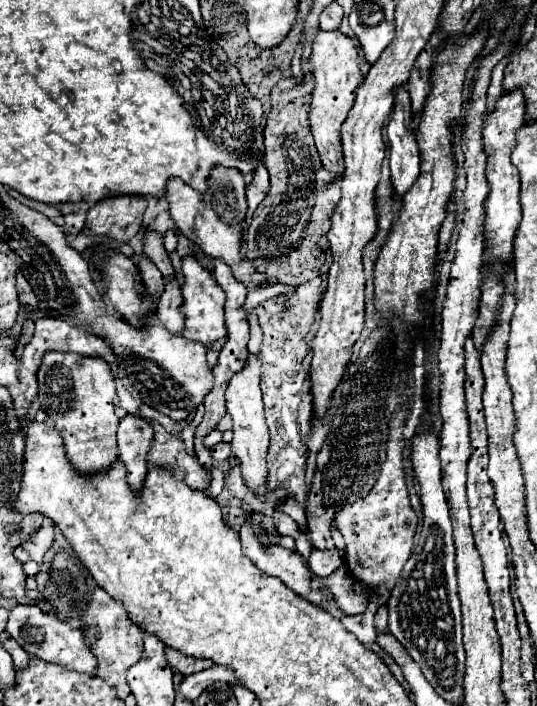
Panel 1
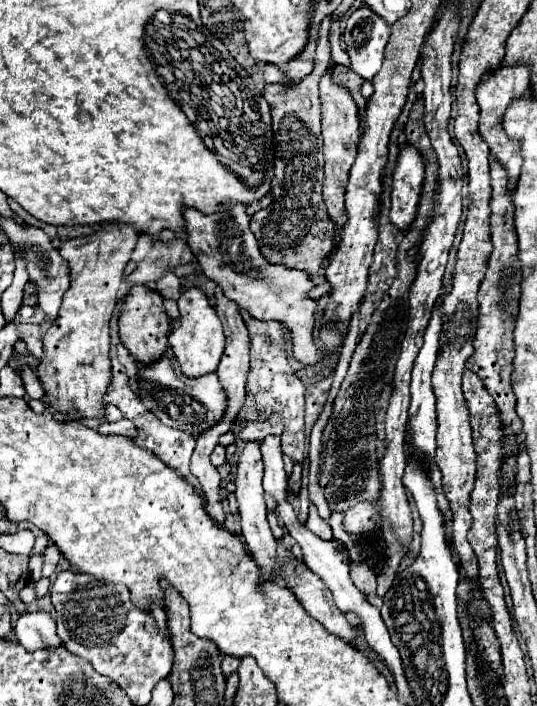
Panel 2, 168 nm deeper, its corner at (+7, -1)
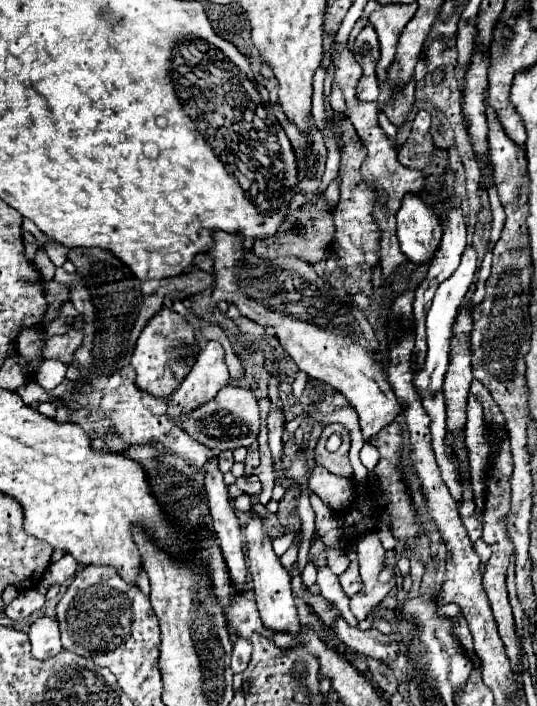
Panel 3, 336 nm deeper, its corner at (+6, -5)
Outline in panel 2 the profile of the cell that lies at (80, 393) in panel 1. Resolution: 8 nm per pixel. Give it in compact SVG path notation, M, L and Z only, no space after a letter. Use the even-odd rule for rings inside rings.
M103 224L103 228L91 236L61 244L61 256L71 268L71 286L63 296L57 320L43 336L45 358L37 368L37 376L45 388L49 404L59 410L69 410L65 414L69 420L105 422L103 396L111 380L109 320L117 304L123 270L131 260L135 244L137 232L123 224Z

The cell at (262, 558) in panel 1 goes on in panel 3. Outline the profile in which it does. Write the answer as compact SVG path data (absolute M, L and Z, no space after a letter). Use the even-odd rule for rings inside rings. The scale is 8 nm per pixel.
M338 616L334 620L332 632L344 644L344 648L348 648L352 652L360 652L360 654L376 658L376 660L394 660L396 658L396 652L398 652L396 640L378 630L360 630L356 626L350 626L342 616Z

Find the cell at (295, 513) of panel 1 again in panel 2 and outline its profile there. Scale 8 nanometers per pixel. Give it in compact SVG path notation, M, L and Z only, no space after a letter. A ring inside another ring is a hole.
M294 462L293 471L289 480L291 494L297 494L299 492L302 478L302 470L302 465Z

